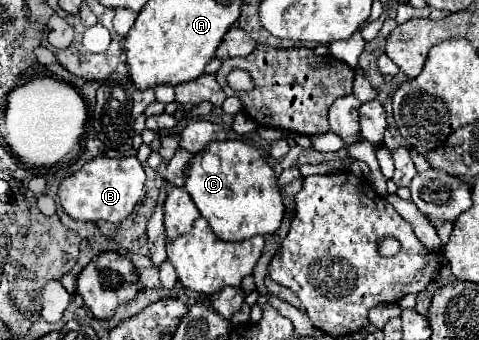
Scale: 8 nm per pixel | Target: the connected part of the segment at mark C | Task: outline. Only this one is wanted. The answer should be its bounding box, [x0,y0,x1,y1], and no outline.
[184,140,284,242]

